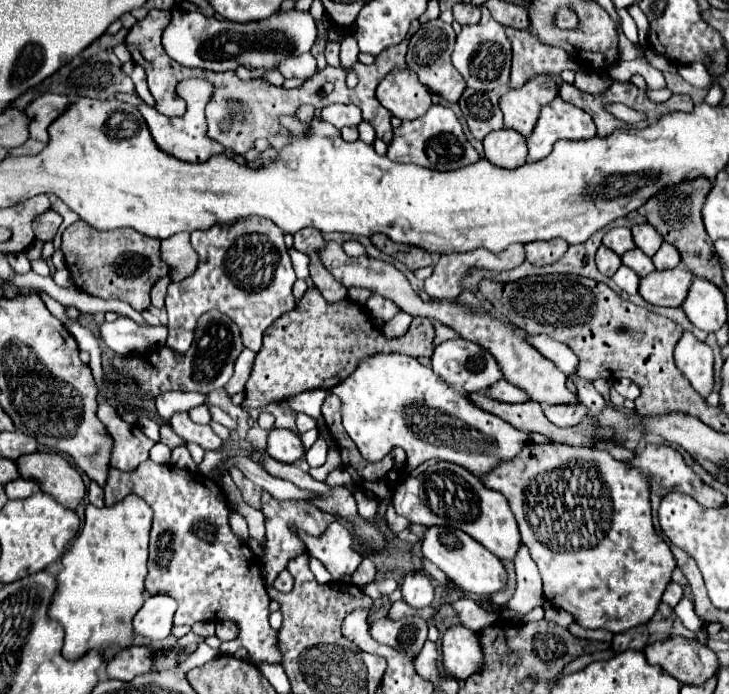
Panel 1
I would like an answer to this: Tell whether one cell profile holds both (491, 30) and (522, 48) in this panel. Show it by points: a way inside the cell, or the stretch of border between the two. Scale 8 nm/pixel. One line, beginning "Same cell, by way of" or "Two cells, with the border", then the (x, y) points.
Two cells, with the border (506, 28), (506, 34), (509, 38), (509, 41), (511, 41), (512, 43), (513, 50), (512, 71), (510, 74), (510, 83), (507, 89)

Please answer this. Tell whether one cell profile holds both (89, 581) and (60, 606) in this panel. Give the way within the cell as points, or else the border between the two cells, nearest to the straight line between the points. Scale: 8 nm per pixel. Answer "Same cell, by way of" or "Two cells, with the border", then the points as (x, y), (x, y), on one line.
Same cell, by way of (74, 597)

